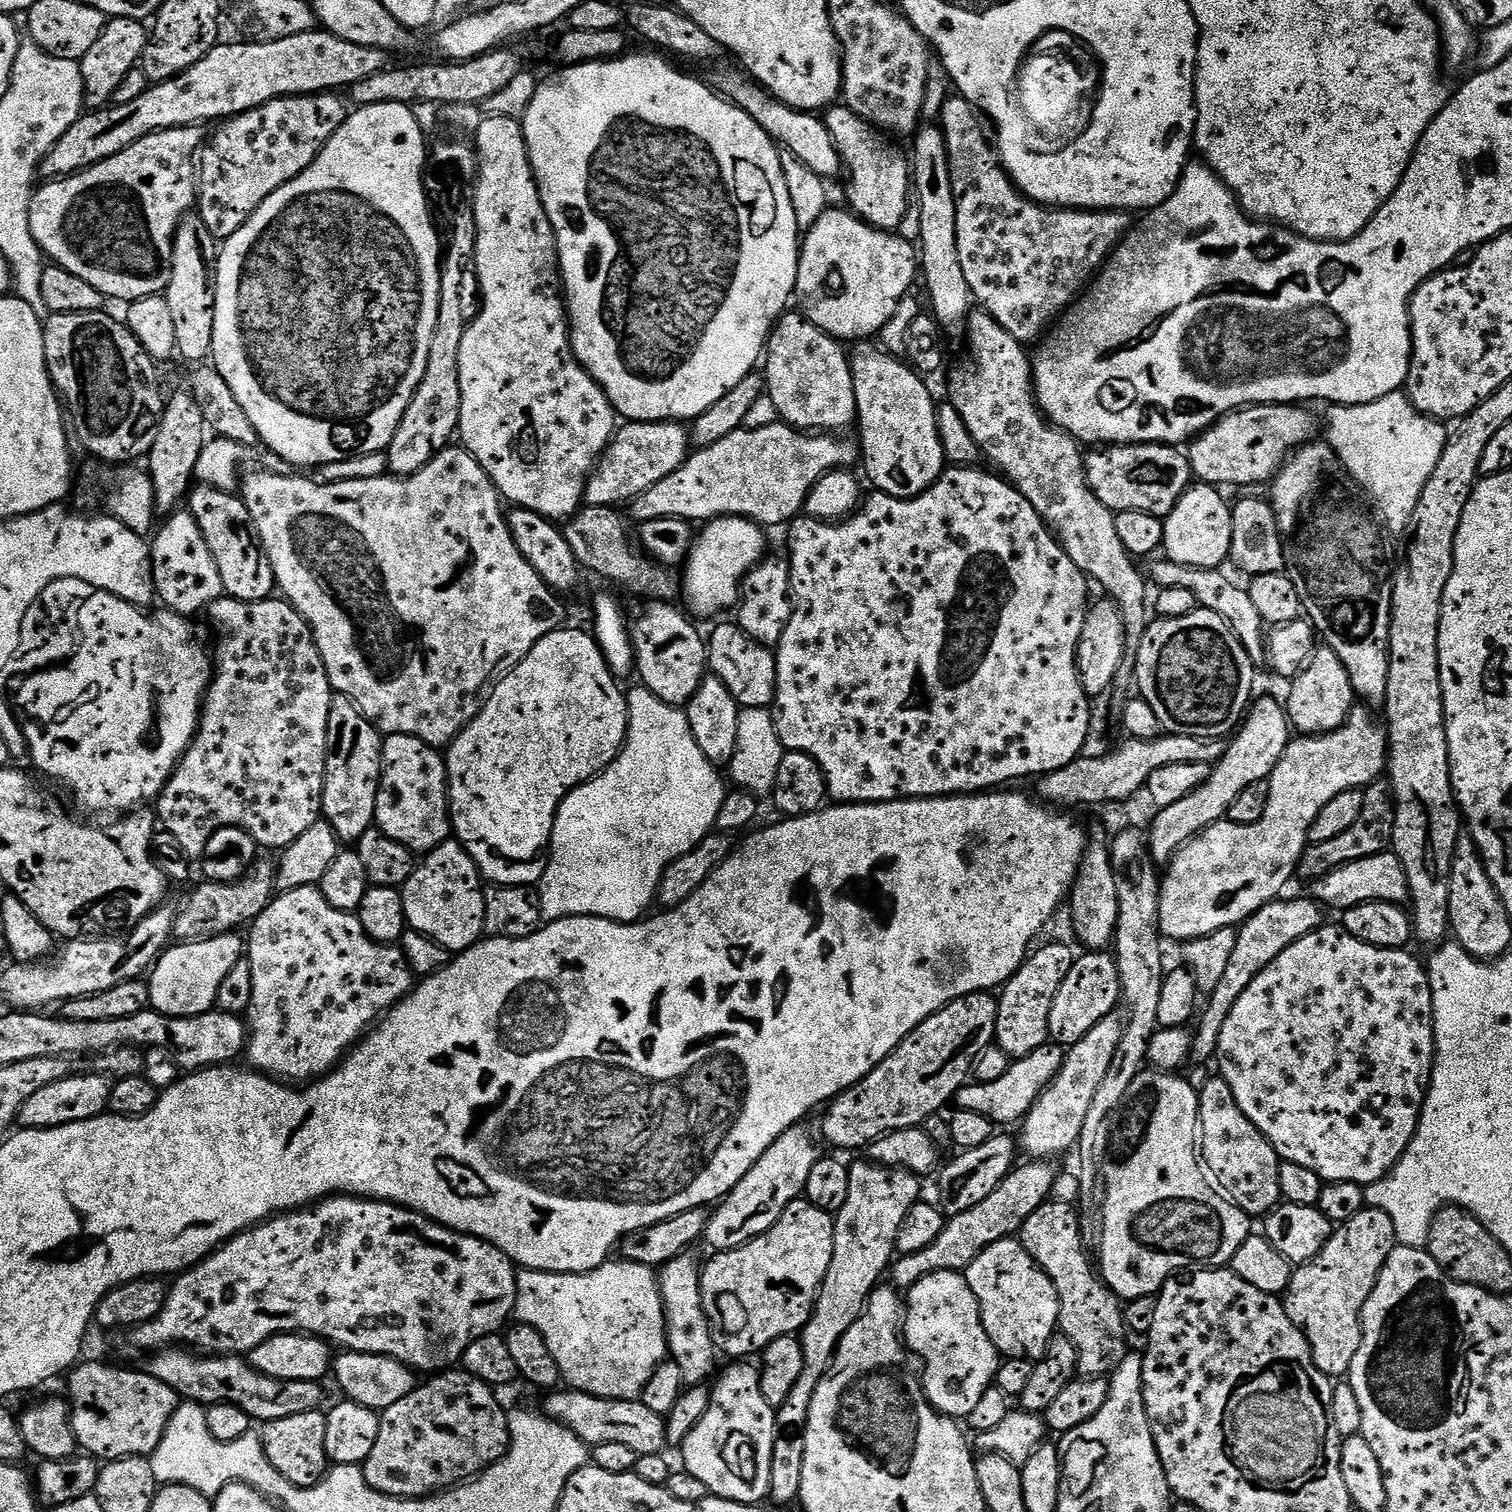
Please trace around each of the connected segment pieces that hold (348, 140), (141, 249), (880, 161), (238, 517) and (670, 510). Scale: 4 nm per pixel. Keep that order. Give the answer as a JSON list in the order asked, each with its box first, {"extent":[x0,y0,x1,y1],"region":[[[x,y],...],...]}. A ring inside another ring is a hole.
[{"extent":[211,104,442,470],"region":[[[375,104],[365,108],[357,107],[349,115],[348,121],[330,138],[330,142],[326,142],[326,146],[320,151],[314,163],[305,172],[298,174],[298,178],[294,178],[290,182],[286,182],[286,186],[274,190],[274,194],[270,194],[270,198],[266,198],[266,202],[262,202],[262,206],[258,206],[258,210],[254,210],[254,214],[245,222],[242,230],[238,230],[229,240],[223,241],[216,258],[216,309],[214,310],[214,342],[212,343],[211,363],[218,370],[218,374],[222,374],[222,378],[226,378],[226,386],[230,386],[230,390],[234,390],[234,398],[238,398],[242,410],[246,410],[246,418],[250,418],[254,430],[258,430],[260,444],[263,447],[268,447],[267,451],[271,455],[280,456],[286,463],[290,463],[300,470],[308,470],[304,468],[316,470],[321,464],[342,462],[349,456],[369,456],[375,452],[384,452],[388,443],[394,438],[394,430],[398,430],[398,422],[402,422],[402,414],[406,414],[406,406],[410,406],[412,396],[422,382],[422,374],[426,374],[426,358],[430,354],[430,338],[434,338],[434,326],[438,322],[442,253],[440,239],[436,233],[436,227],[432,225],[432,214],[428,211],[428,199],[424,193],[424,165],[426,163],[424,132],[420,129],[420,124],[416,121],[416,116],[412,111],[413,109],[406,104]]]},{"extent":[30,126,206,302],"region":[[[196,126],[167,128],[161,132],[151,132],[146,138],[126,146],[126,150],[122,150],[94,166],[83,168],[73,176],[62,176],[58,180],[41,183],[41,188],[39,185],[32,193],[32,205],[30,206],[30,234],[34,234],[34,242],[42,249],[45,257],[51,263],[70,270],[70,274],[78,274],[78,278],[82,278],[82,282],[90,282],[90,286],[94,286],[94,290],[98,290],[106,298],[112,299],[113,296],[116,300],[131,302],[147,296],[159,296],[167,293],[172,273],[172,247],[180,219],[189,215],[198,204],[198,153],[206,140],[205,133],[200,132],[203,131]]]},{"extent":[824,104,911,231],"region":[[[843,104],[827,109],[824,116],[831,138],[840,152],[841,163],[849,170],[849,207],[868,224],[884,231],[899,229],[908,209],[911,187],[911,165],[907,155],[892,143],[885,133],[858,118]],[[892,142],[892,143],[891,143]]]},{"extent":[186,483,277,604],"region":[[[197,483],[187,497],[186,508],[198,522],[206,538],[206,546],[210,546],[210,554],[214,554],[214,566],[218,566],[218,574],[222,574],[225,593],[236,600],[243,600],[245,604],[269,599],[277,591],[276,575],[270,566],[270,558],[262,546],[258,530],[254,526],[254,518],[250,518],[250,510],[245,506],[243,499],[232,492],[216,489],[212,485]]]},{"extent":[630,422,862,526],"region":[[[777,422],[761,428],[739,428],[734,434],[726,434],[722,442],[714,442],[714,446],[693,451],[674,474],[662,478],[646,490],[646,494],[638,494],[630,502],[631,519],[643,522],[654,519],[680,519],[689,522],[707,522],[719,516],[744,516],[761,526],[768,524],[784,524],[801,515],[807,505],[812,487],[827,472],[848,470],[852,463],[861,459],[862,453],[855,439],[847,440],[844,434],[813,434],[808,430],[793,428],[791,424]]]}]

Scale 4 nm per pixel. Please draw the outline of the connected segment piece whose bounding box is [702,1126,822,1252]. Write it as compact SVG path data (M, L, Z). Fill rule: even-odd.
M804 1126L791 1128L781 1134L769 1146L766 1154L758 1158L758 1162L746 1173L742 1182L738 1182L738 1186L734 1186L715 1205L708 1217L703 1243L708 1243L716 1252L725 1252L766 1234L766 1230L770 1230L770 1226L774 1226L774 1222L782 1218L786 1206L804 1196L806 1178L810 1178L810 1170L814 1170L817 1160L822 1156L822 1152L816 1149L817 1137L813 1136Z

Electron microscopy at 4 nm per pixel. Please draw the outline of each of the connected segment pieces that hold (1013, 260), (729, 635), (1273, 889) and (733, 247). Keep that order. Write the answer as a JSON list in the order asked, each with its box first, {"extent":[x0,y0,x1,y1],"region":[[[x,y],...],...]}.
[{"extent":[938,94,1134,346],"region":[[[952,94],[945,99],[944,105],[940,108],[938,117],[938,127],[944,131],[946,138],[946,154],[950,158],[950,186],[954,186],[954,206],[958,206],[958,262],[962,262],[962,274],[966,274],[966,286],[970,293],[971,299],[976,300],[983,311],[988,312],[994,318],[994,322],[998,322],[998,326],[1002,326],[1002,330],[1006,330],[1006,334],[1014,334],[1014,338],[1018,338],[1018,342],[1025,346],[1032,346],[1037,343],[1047,333],[1048,329],[1077,303],[1078,297],[1091,285],[1095,275],[1104,267],[1108,257],[1112,255],[1112,251],[1120,245],[1121,240],[1127,234],[1128,229],[1133,227],[1134,220],[1127,211],[1124,210],[1077,210],[1074,208],[1053,208],[1037,204],[1035,200],[1024,195],[1017,188],[1016,183],[1012,181],[1012,177],[1008,175],[1008,170],[1000,164],[1000,153],[996,150],[996,145],[984,133],[985,121],[982,119],[981,113],[973,106],[973,104],[959,94]]]},{"extent":[706,622,776,709],"region":[[[729,622],[720,624],[706,640],[708,646],[708,672],[717,676],[734,694],[734,698],[740,703],[741,708],[767,708],[771,709],[772,701],[776,699],[776,653],[769,645],[754,642],[750,634],[743,632],[739,624]]]},{"extent":[1160,706,1388,942],"region":[[[1364,706],[1353,707],[1352,713],[1348,716],[1348,721],[1343,728],[1327,732],[1321,736],[1300,736],[1293,739],[1289,743],[1288,749],[1282,754],[1282,758],[1278,762],[1278,766],[1272,771],[1272,775],[1268,780],[1270,786],[1270,802],[1266,805],[1266,814],[1262,814],[1262,818],[1253,824],[1239,824],[1227,818],[1219,820],[1216,824],[1211,824],[1208,829],[1201,832],[1199,836],[1195,836],[1188,844],[1177,852],[1173,860],[1167,865],[1166,871],[1162,876],[1162,883],[1160,886],[1160,931],[1165,937],[1168,936],[1177,942],[1185,940],[1197,940],[1206,934],[1214,934],[1223,928],[1236,928],[1244,923],[1245,920],[1250,919],[1258,909],[1267,904],[1271,904],[1273,900],[1281,895],[1280,892],[1288,884],[1288,879],[1291,876],[1297,875],[1300,866],[1300,855],[1303,854],[1306,845],[1308,844],[1308,831],[1314,822],[1314,818],[1318,818],[1318,814],[1322,810],[1322,806],[1326,806],[1326,802],[1330,802],[1330,798],[1338,798],[1338,794],[1342,794],[1351,788],[1359,788],[1361,790],[1368,787],[1374,780],[1381,779],[1382,773],[1385,771],[1388,763],[1388,734],[1383,723],[1380,724],[1374,720],[1369,709]]]},{"extent":[522,52,802,422],"region":[[[640,52],[637,56],[625,54],[617,56],[614,60],[595,60],[589,64],[574,64],[561,67],[561,72],[556,72],[548,81],[541,83],[534,94],[534,102],[530,102],[527,112],[522,117],[524,126],[524,137],[528,143],[528,157],[532,163],[532,169],[536,175],[536,185],[542,198],[542,206],[554,226],[556,235],[556,248],[560,252],[560,275],[562,277],[562,291],[566,297],[566,307],[568,310],[568,323],[570,325],[570,335],[572,338],[572,349],[578,358],[578,362],[586,371],[592,375],[602,386],[602,390],[610,398],[612,407],[625,421],[641,420],[650,422],[651,420],[675,420],[677,422],[691,422],[697,416],[702,415],[722,394],[734,390],[742,378],[746,378],[761,363],[766,351],[766,345],[773,328],[776,327],[777,320],[784,315],[793,299],[796,291],[796,279],[798,278],[798,262],[800,261],[800,245],[802,243],[802,229],[798,226],[794,205],[790,202],[790,190],[786,186],[786,174],[782,174],[782,162],[780,161],[781,149],[775,140],[750,118],[737,104],[730,100],[725,100],[723,96],[717,94],[711,87],[708,88],[700,80],[695,80],[692,76],[687,76],[684,72],[679,72],[672,64],[667,64],[663,60],[665,57],[651,56],[648,52]]]}]

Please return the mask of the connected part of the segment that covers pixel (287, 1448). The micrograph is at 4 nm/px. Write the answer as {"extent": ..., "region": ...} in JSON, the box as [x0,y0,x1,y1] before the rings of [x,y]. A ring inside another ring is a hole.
{"extent":[258,1411,330,1488],"region":[[[323,1411],[307,1412],[306,1414],[294,1414],[290,1418],[278,1418],[274,1422],[264,1424],[259,1429],[258,1435],[266,1458],[282,1478],[286,1478],[294,1486],[299,1488],[312,1488],[319,1480],[323,1480],[328,1474],[330,1461],[326,1454],[326,1415]]]}

